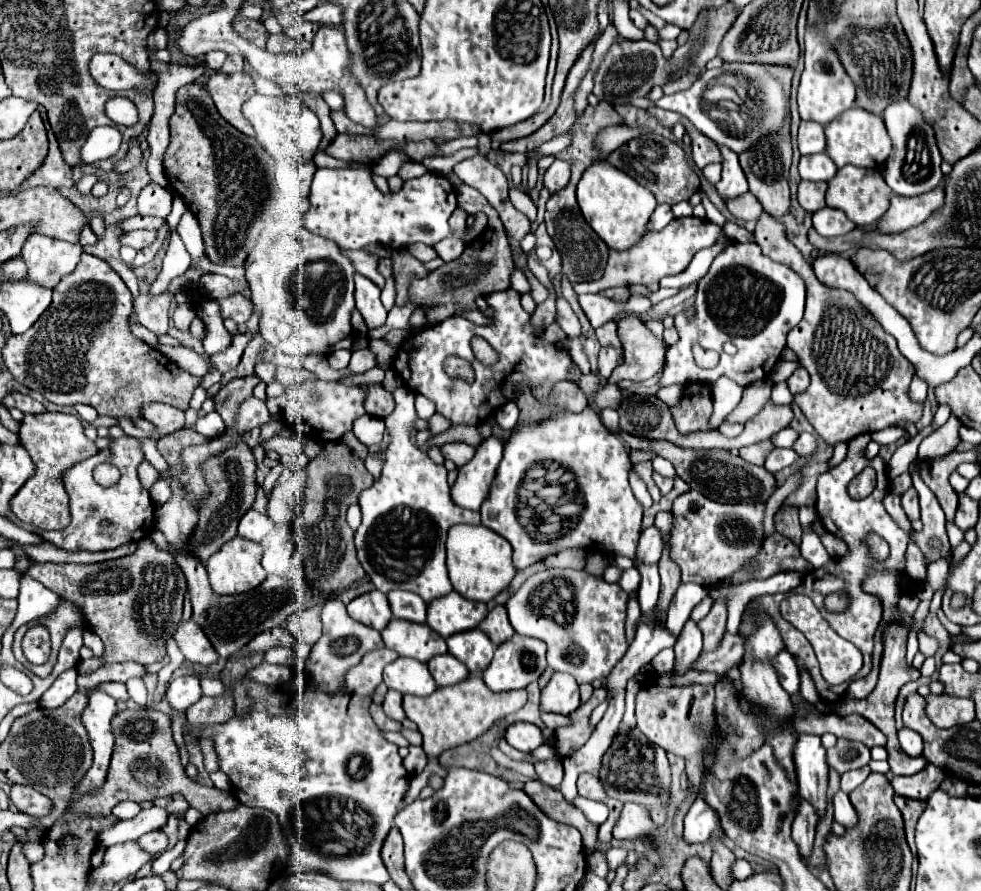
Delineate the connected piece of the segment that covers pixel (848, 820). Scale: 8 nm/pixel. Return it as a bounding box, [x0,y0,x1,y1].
[833,790,857,828]

